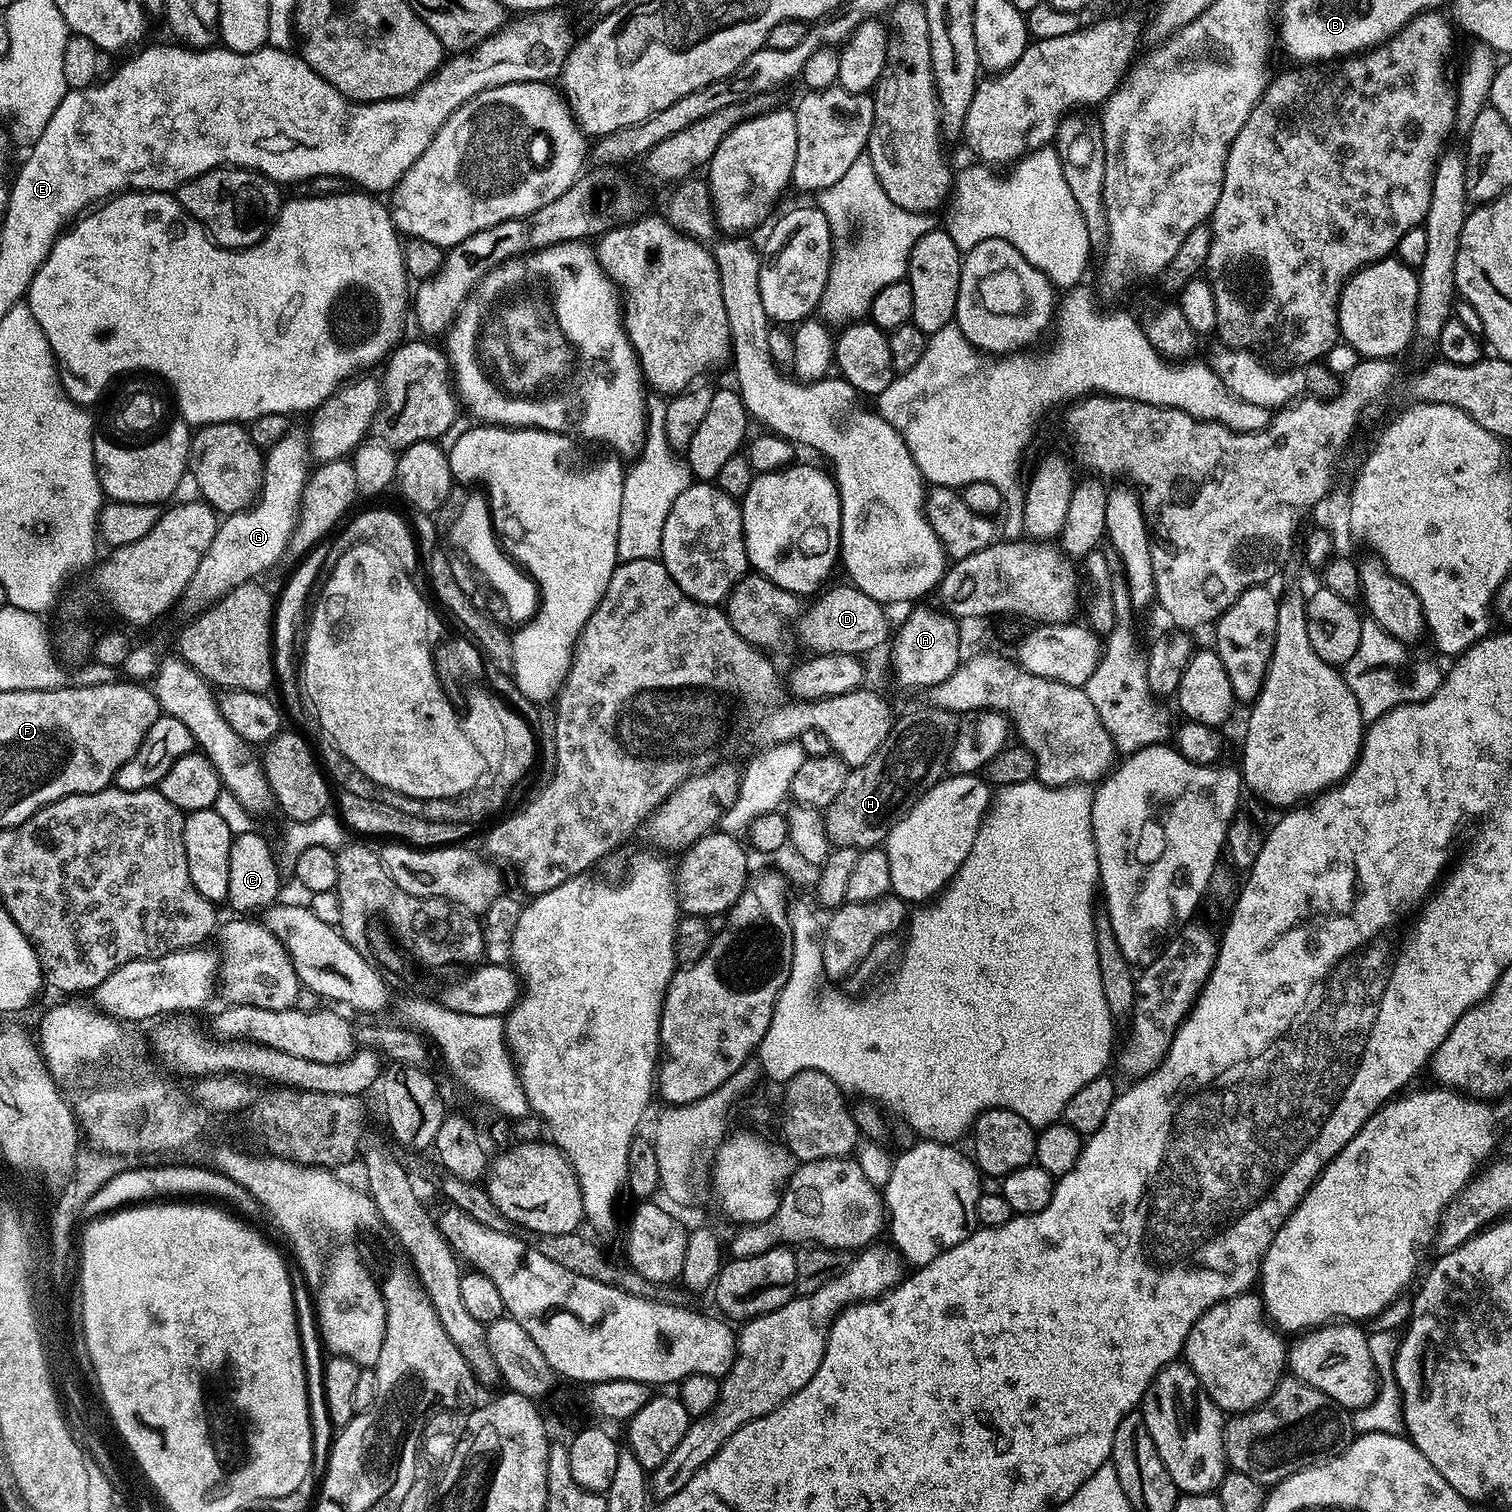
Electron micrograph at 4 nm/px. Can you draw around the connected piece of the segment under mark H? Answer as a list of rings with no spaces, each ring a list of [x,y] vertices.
[[[939,706],[920,708],[917,712],[908,712],[893,723],[888,732],[886,742],[878,746],[878,750],[865,764],[857,764],[849,771],[846,786],[842,786],[842,794],[834,798],[834,802],[823,813],[824,825],[828,838],[838,848],[875,848],[883,845],[888,839],[890,829],[902,819],[938,780],[949,775],[952,763],[952,747],[960,729],[957,713]]]

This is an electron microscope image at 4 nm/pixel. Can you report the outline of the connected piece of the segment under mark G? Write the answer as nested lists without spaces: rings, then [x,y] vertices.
[[[289,431],[273,448],[267,449],[258,499],[252,507],[225,515],[219,521],[214,542],[210,542],[208,554],[202,558],[198,570],[194,570],[194,578],[188,583],[189,597],[200,600],[205,596],[205,601],[215,601],[232,588],[260,578],[267,568],[279,562],[284,551],[289,551],[292,531],[300,518],[304,488],[310,477],[308,460],[310,440],[304,432]]]

